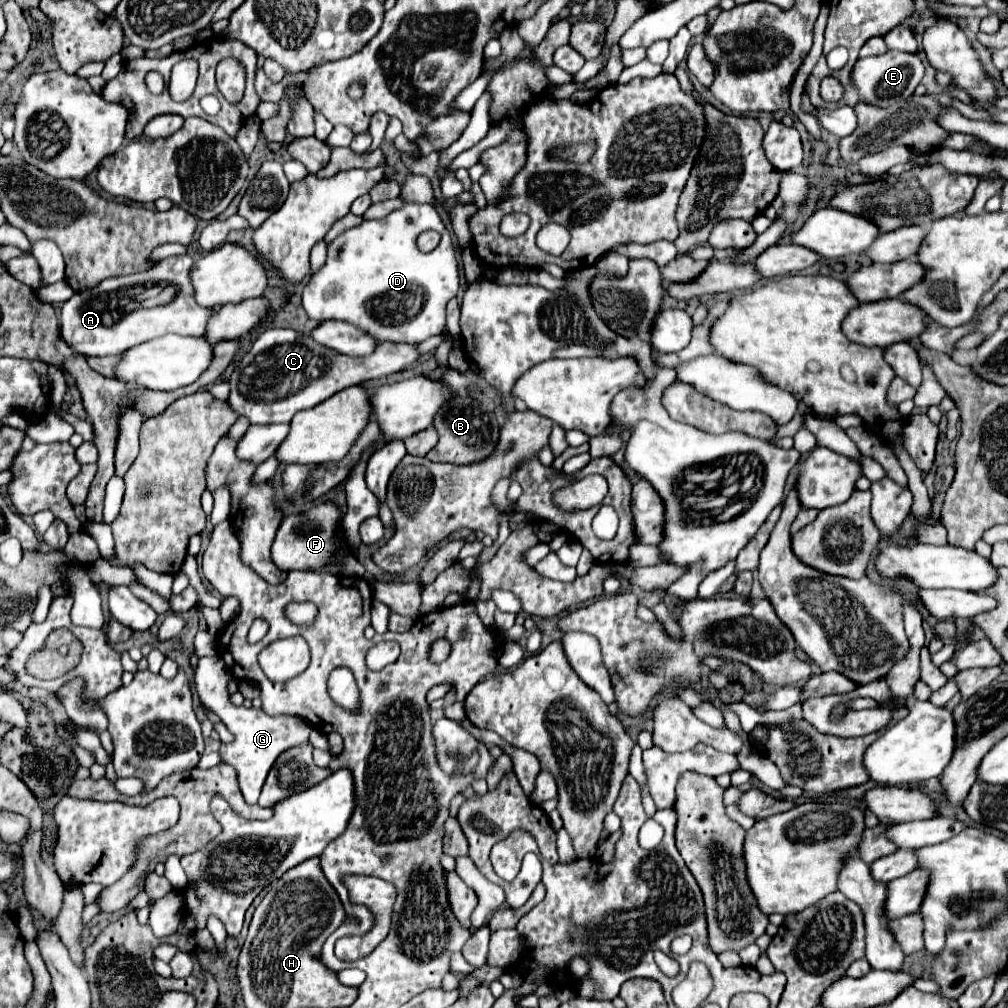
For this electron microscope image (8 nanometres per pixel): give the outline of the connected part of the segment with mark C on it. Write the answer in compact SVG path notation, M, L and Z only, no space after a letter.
M274 328L260 334L234 368L226 402L238 416L248 418L250 424L288 424L296 412L314 408L348 386L360 386L368 380L406 370L418 362L420 356L414 344L380 342L372 356L352 358L320 346L300 332Z

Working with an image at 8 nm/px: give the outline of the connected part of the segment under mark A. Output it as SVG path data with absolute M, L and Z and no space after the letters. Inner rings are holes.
M170 256L158 262L154 268L142 274L128 274L120 278L106 278L98 286L76 292L68 302L64 302L60 312L60 336L62 340L82 356L116 356L124 350L160 338L164 334L180 334L180 336L202 336L206 332L206 320L214 310L202 308L194 300L194 290L190 284L190 256ZM144 284L172 284L176 286L176 296L166 306L156 308L136 308L132 312L126 310L130 294L134 288Z

